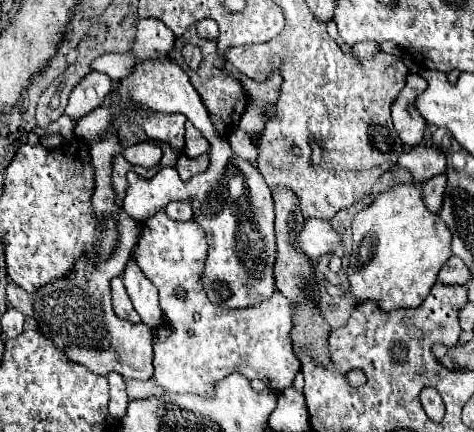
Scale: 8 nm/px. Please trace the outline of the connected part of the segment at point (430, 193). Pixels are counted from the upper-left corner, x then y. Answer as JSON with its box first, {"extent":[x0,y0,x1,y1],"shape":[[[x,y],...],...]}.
{"extent":[421,174,445,212],"shape":[[[445,174],[441,176],[435,176],[433,180],[427,180],[421,188],[421,196],[423,196],[423,202],[427,206],[429,212],[439,212],[441,210],[441,200],[443,200],[443,190],[445,190]]]}

